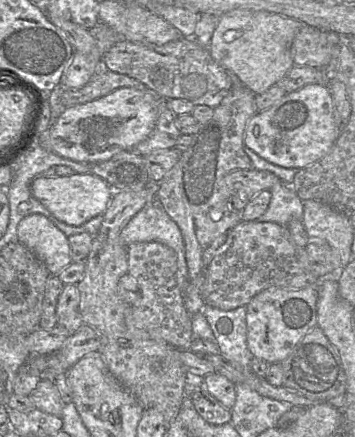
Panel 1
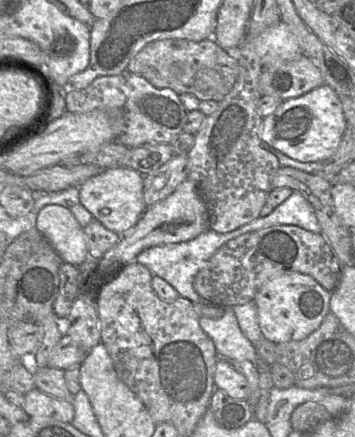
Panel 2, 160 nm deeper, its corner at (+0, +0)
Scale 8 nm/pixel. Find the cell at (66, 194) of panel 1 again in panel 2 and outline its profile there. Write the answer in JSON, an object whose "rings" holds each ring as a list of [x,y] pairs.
{"rings":[[[128,167],[103,169],[78,187],[79,200],[94,219],[107,229],[122,234],[134,226],[147,209],[143,199],[143,180],[144,176],[140,172]]]}

